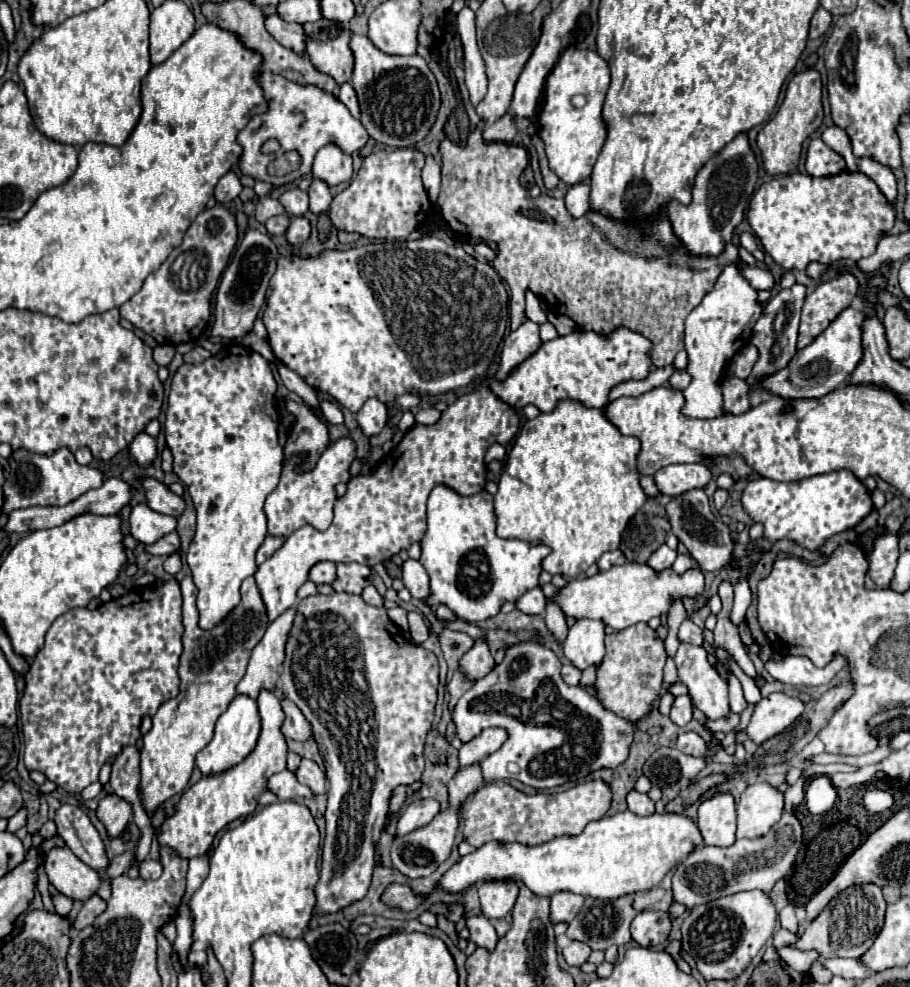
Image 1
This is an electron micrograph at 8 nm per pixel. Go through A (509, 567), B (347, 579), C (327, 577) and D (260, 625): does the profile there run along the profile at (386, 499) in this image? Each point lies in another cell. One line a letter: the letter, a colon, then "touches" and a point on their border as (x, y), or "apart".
A: touches (452, 489)
B: touches (354, 562)
C: touches (319, 561)
D: touches (261, 599)

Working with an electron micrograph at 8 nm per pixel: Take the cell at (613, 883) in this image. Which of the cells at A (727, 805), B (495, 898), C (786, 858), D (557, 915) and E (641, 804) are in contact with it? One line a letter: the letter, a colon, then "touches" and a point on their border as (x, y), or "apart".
A: touches (698, 832)
B: touches (498, 881)
C: touches (683, 859)
D: touches (569, 892)
E: touches (640, 815)

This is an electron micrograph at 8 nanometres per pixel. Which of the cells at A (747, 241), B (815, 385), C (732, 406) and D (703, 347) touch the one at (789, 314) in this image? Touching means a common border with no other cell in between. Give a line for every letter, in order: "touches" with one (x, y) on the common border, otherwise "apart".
A: apart
B: touches (778, 370)
C: touches (748, 388)
D: touches (756, 322)

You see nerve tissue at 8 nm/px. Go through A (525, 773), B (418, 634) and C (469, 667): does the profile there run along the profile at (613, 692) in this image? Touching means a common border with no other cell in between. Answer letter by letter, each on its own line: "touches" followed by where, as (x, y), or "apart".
A: touches (612, 712)
B: apart
C: apart

